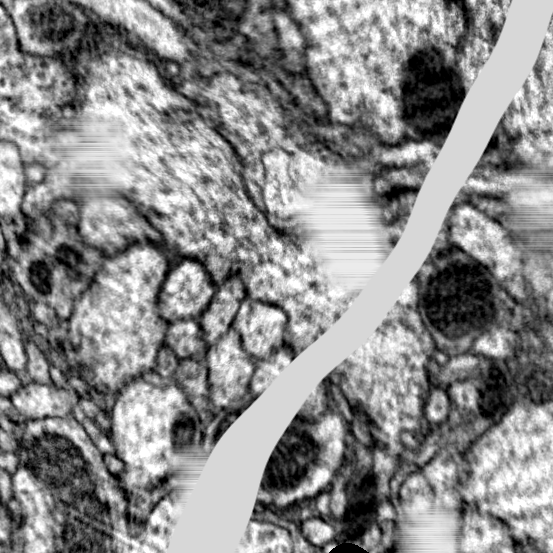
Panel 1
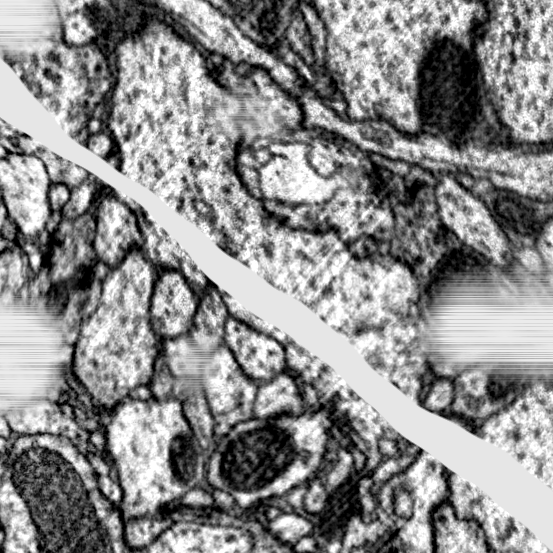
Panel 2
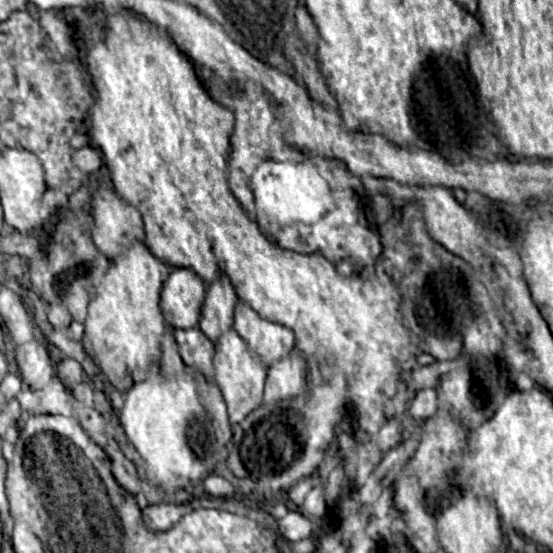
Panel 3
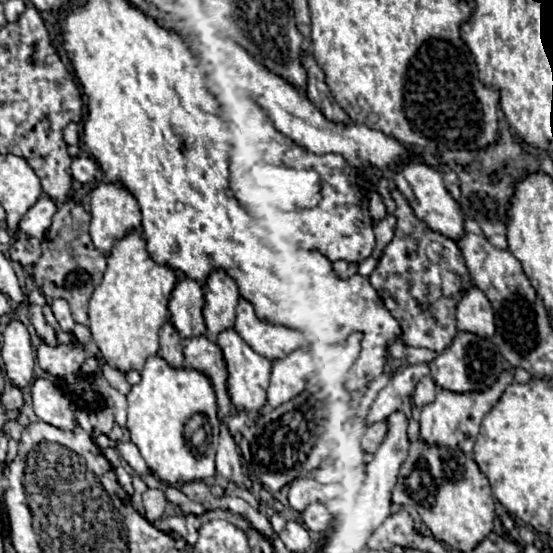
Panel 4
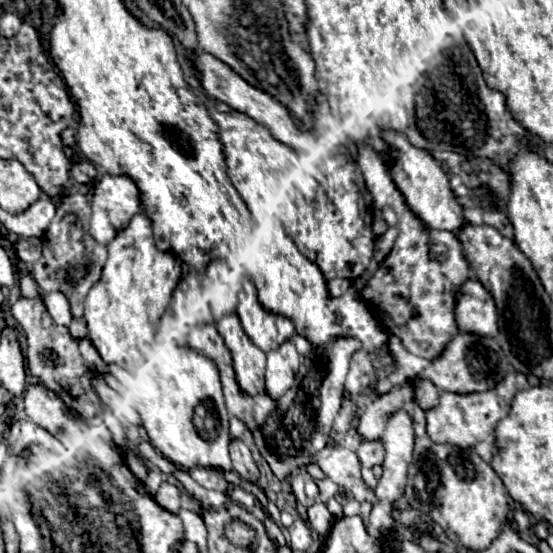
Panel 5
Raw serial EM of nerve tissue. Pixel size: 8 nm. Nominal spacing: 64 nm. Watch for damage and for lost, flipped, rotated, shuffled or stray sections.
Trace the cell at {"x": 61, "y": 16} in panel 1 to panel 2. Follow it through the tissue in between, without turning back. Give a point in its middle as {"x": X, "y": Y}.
{"x": 87, "y": 12}

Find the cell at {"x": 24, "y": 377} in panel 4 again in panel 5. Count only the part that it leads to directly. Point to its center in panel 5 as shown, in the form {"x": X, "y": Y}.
{"x": 9, "y": 363}

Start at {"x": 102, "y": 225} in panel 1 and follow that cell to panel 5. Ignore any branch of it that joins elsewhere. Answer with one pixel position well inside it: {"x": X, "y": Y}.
{"x": 115, "y": 206}

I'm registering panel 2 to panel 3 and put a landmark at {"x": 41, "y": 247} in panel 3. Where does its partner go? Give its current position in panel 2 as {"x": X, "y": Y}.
{"x": 44, "y": 248}

